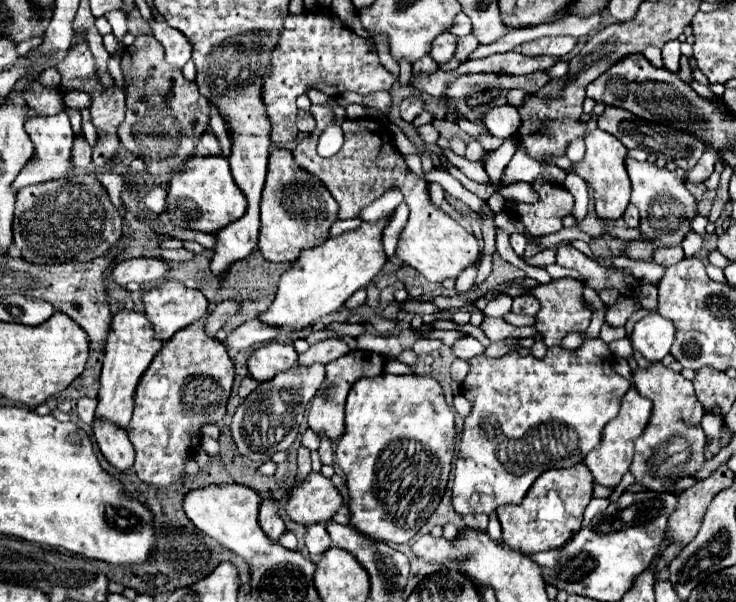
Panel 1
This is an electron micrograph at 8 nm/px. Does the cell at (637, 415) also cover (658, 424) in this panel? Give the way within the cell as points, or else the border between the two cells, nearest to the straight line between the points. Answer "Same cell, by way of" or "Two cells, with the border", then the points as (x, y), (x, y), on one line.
Two cells, with the border (629, 471), (635, 452), (635, 441), (644, 433), (652, 413), (651, 400), (642, 396), (632, 384)

